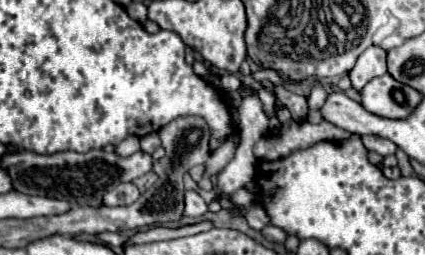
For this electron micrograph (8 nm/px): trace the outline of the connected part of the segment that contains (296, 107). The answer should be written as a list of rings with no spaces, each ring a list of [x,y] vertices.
[[[276,85],[276,87],[274,87],[274,95],[276,95],[278,101],[282,101],[282,103],[288,107],[288,111],[290,111],[290,115],[292,115],[294,121],[302,121],[302,123],[304,123],[304,119],[306,119],[306,115],[308,115],[306,97],[288,91],[284,85]]]

